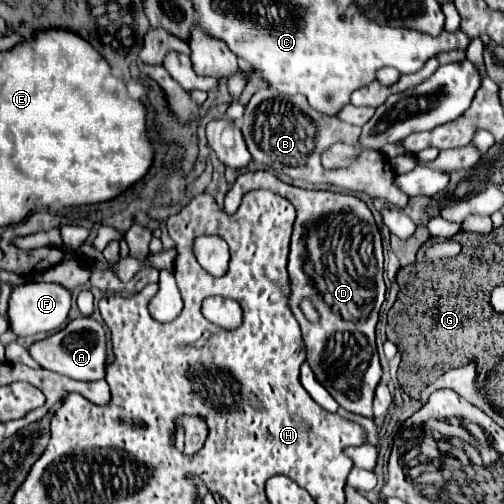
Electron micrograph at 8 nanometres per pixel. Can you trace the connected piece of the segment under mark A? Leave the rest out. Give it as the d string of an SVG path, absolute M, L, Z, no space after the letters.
M79 316L71 320L63 330L51 334L45 340L35 342L29 348L33 360L47 370L53 370L57 374L69 376L73 380L85 380L85 382L97 382L105 378L105 362L107 362L107 338L105 330L99 322L87 316Z

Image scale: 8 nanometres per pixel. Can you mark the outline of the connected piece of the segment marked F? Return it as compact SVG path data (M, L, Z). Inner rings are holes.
M25 282L11 292L7 306L9 330L13 330L15 336L33 336L39 332L51 332L65 322L69 308L71 308L71 292L65 290L63 286L45 282Z

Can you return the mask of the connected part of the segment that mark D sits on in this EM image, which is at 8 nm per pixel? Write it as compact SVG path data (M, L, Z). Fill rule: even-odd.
M247 172L241 174L237 178L237 182L233 184L233 188L227 192L225 196L225 212L227 214L235 214L241 198L245 196L245 192L251 192L255 188L263 188L263 190L271 190L275 194L281 194L283 198L287 198L295 210L297 210L297 218L293 222L293 236L291 236L291 252L289 252L289 278L291 278L291 298L289 298L289 306L297 318L297 322L301 324L303 330L303 340L305 340L305 348L307 348L307 364L311 366L315 378L327 388L327 392L337 400L339 406L343 406L349 412L355 414L367 414L367 418L373 418L373 410L371 410L371 402L373 402L373 394L375 394L375 386L381 380L381 364L379 364L379 354L377 354L377 346L375 346L375 326L379 320L379 310L381 304L385 300L385 282L383 282L383 248L381 248L381 234L379 228L373 220L373 214L369 212L369 208L365 206L365 202L361 202L355 196L349 194L335 194L335 192L323 192L323 190L303 190L303 188L295 188L289 186L281 180L277 180L271 172ZM329 214L343 214L343 218L351 216L355 220L355 224L359 222L359 230L361 230L361 222L365 220L365 234L361 234L363 238L357 240L357 228L351 228L351 238L357 242L357 250L355 250L355 264L351 262L349 252L347 254L347 262L339 264L331 262L327 264L327 272L329 274L321 274L321 270L313 270L313 264L309 264L309 250L307 250L307 234L309 234L309 224L315 224L317 220L325 220L325 216ZM309 298L315 306L315 310L319 312L319 322L309 322L305 318L305 314L301 312L299 304L301 300Z

